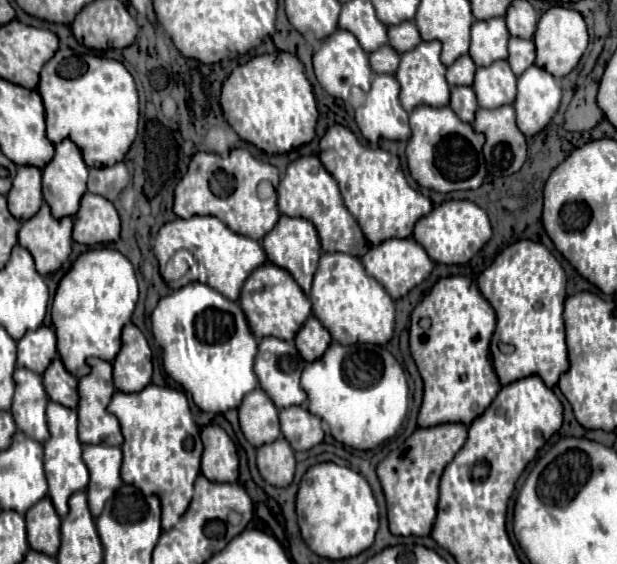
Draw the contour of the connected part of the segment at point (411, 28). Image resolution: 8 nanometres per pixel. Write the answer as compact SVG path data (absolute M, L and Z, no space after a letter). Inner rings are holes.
M405 21L401 25L391 25L391 27L387 27L387 33L389 33L389 45L397 53L405 53L421 43L421 35L417 33L417 25L413 25L413 21Z

